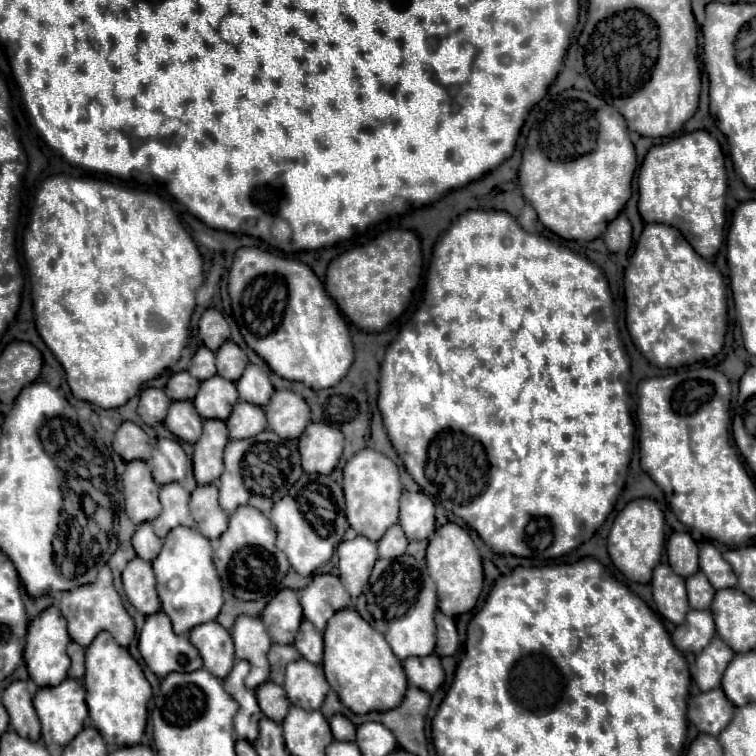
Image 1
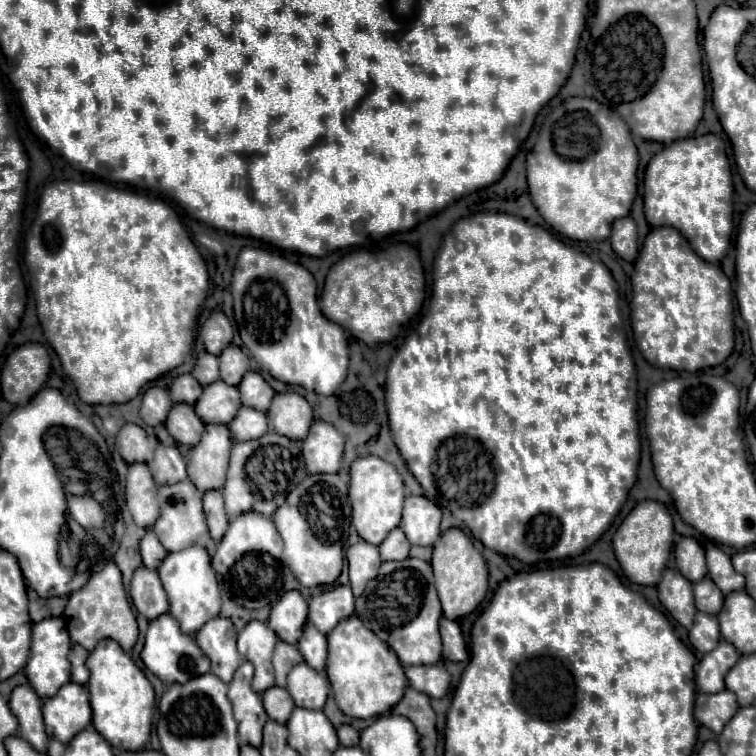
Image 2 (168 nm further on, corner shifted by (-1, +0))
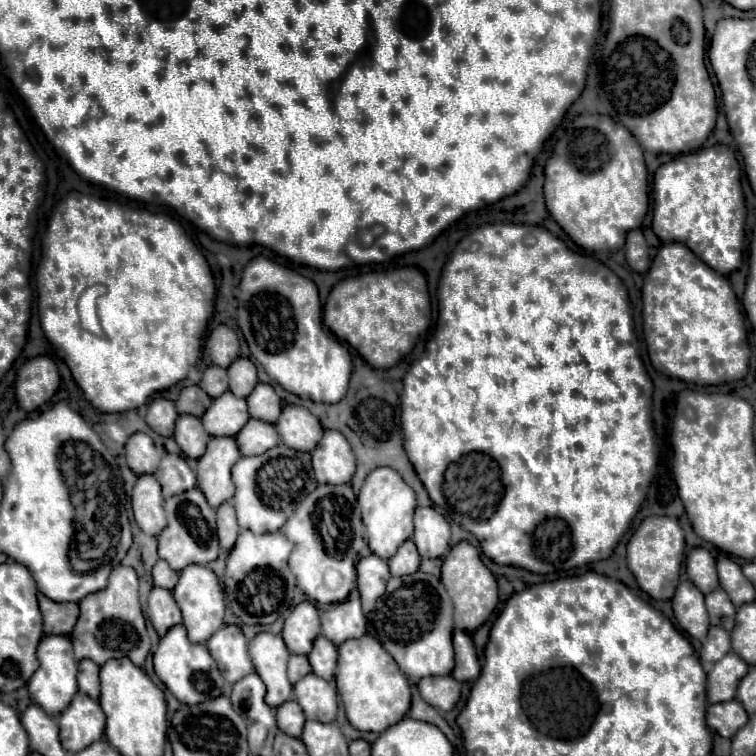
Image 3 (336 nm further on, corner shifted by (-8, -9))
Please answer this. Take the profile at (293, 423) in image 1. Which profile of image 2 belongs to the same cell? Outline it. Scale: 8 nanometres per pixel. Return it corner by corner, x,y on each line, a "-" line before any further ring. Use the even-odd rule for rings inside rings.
287,392
275,394
267,418
277,434
293,440
303,440
313,422
313,412
303,396

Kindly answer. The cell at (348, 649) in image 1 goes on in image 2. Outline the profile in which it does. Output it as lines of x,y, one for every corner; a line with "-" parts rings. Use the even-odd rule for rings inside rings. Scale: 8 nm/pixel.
357,616
341,620
327,634
327,642
327,676
337,706
353,718
371,718
391,712
407,688
407,678
395,650
389,644
381,642

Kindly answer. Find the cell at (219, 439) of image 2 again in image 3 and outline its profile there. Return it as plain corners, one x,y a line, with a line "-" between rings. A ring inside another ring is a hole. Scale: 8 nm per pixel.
210,439
206,453
198,459
198,487
214,509
234,497
230,471
238,459
240,451
236,439

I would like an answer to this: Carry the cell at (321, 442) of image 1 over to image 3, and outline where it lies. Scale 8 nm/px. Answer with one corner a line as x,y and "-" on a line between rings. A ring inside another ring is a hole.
326,431
320,447
312,451
312,465
318,483
350,483
356,471
356,457
340,431

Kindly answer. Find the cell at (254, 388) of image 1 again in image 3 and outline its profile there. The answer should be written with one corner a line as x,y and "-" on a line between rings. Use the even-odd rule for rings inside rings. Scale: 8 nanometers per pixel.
258,383
246,401
248,401
248,411
254,419
264,419
266,423
276,423
276,419
280,417
280,411
282,411
280,397
266,383

